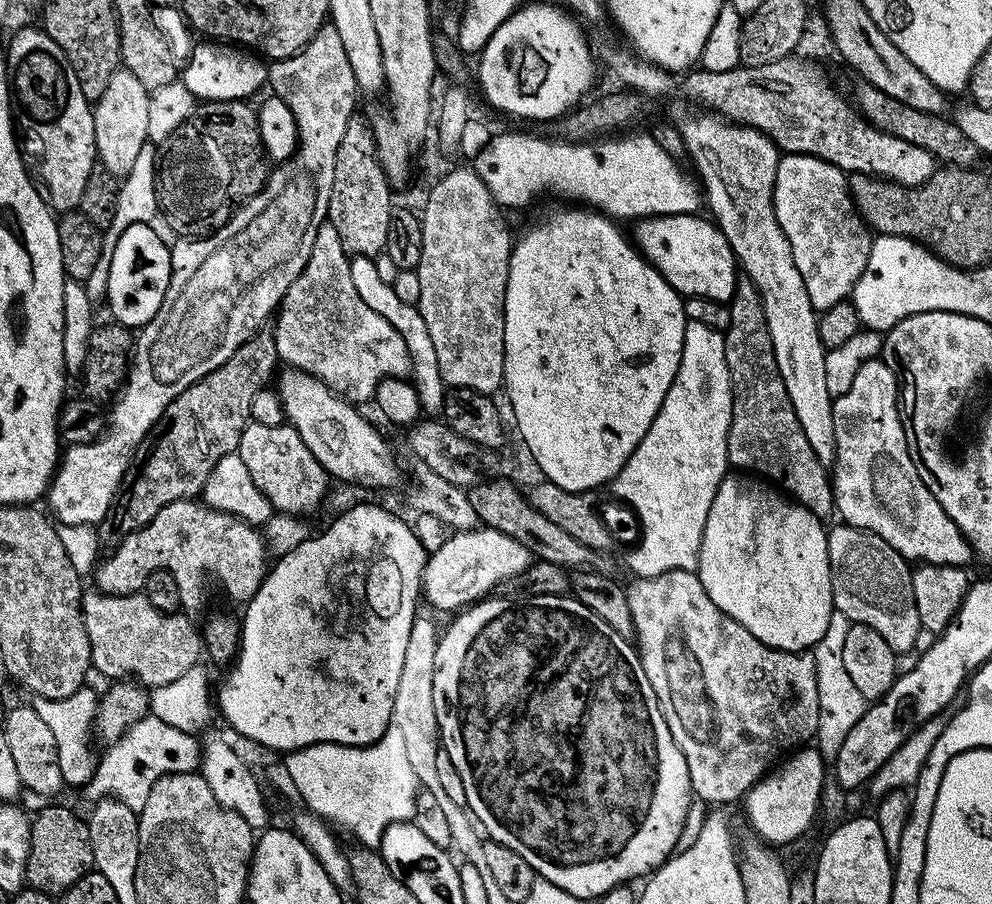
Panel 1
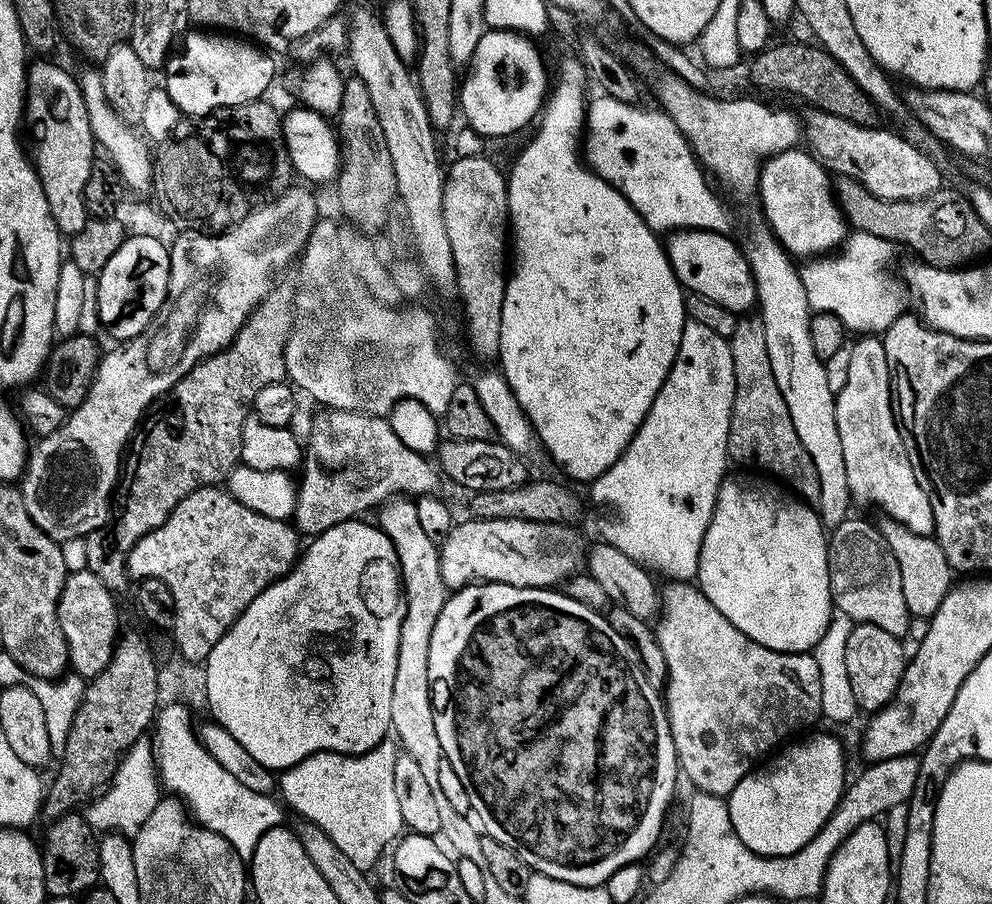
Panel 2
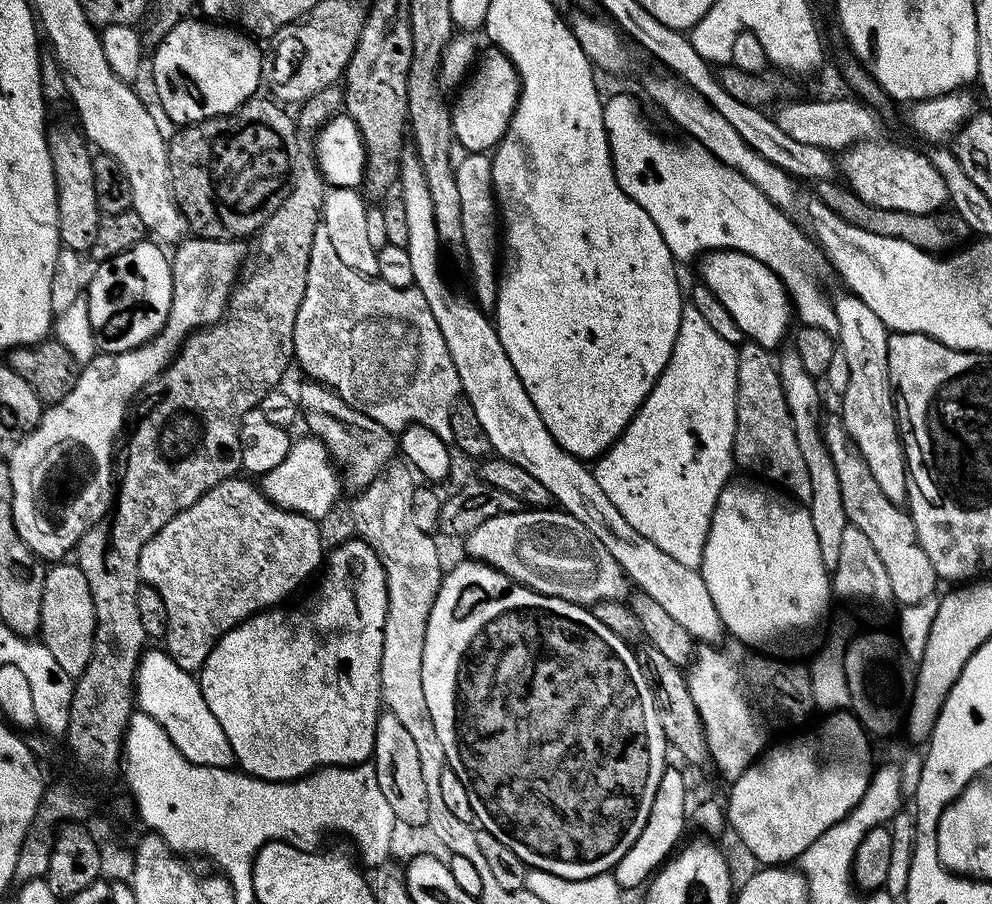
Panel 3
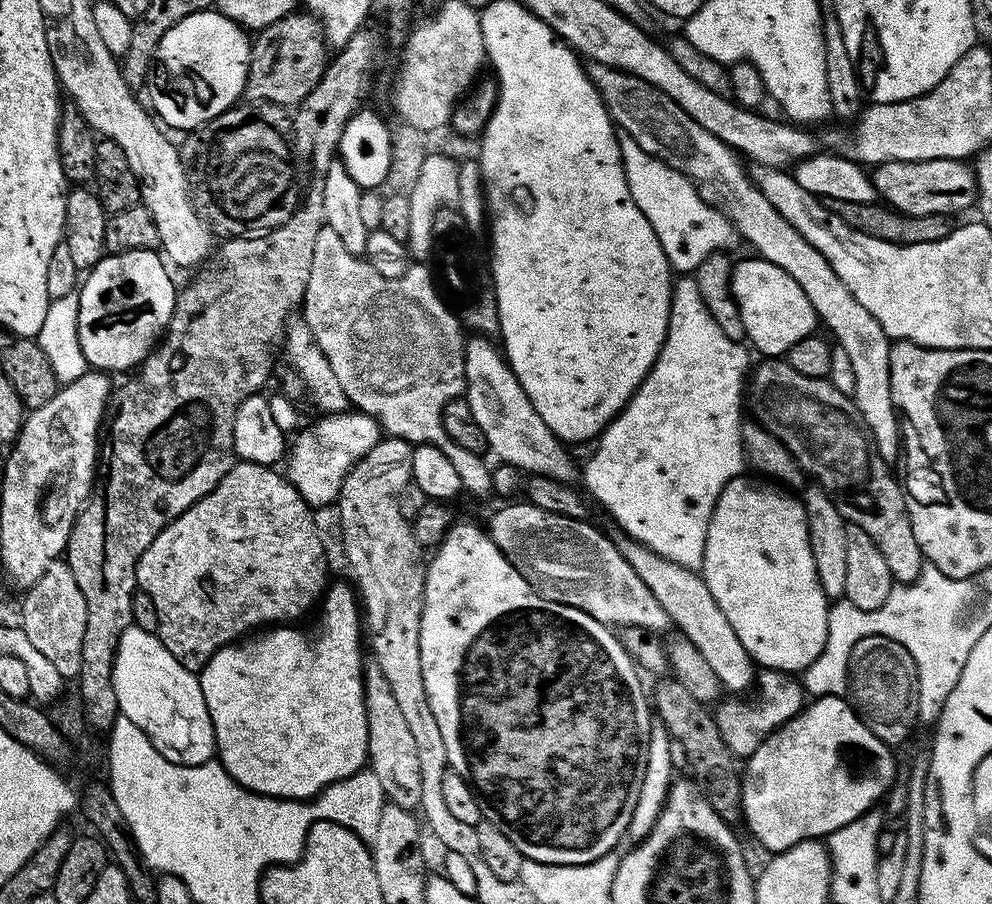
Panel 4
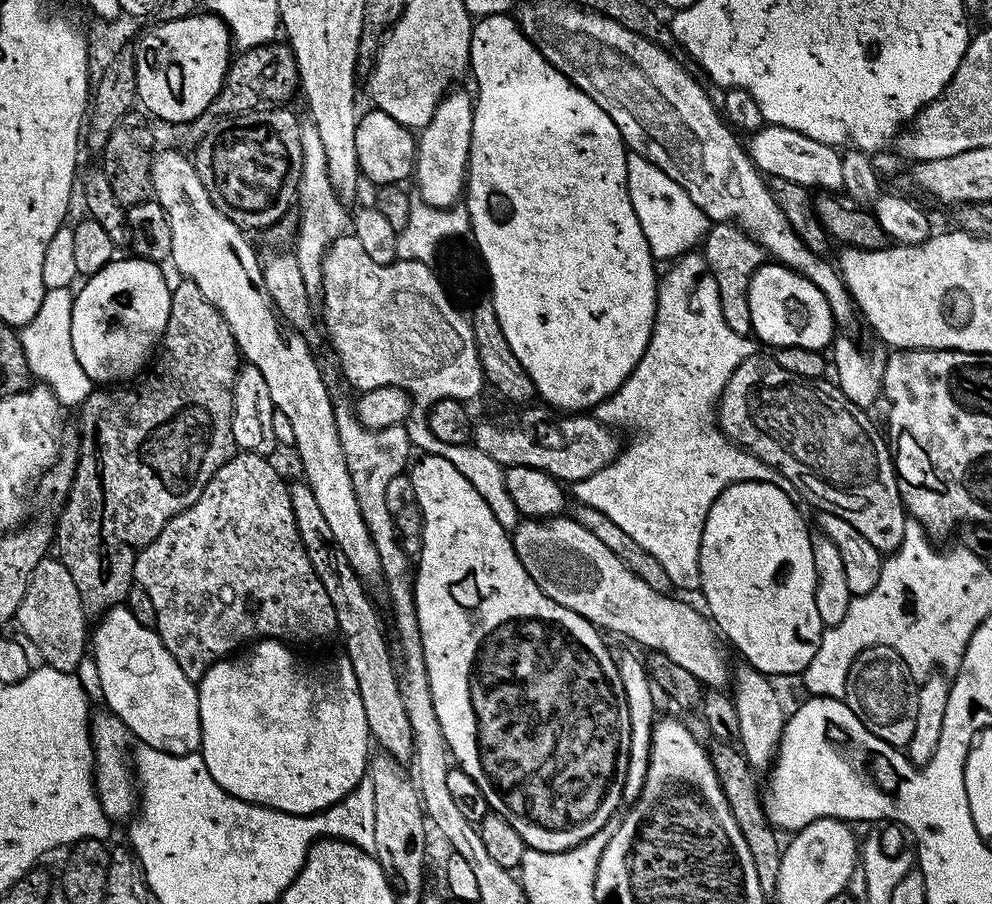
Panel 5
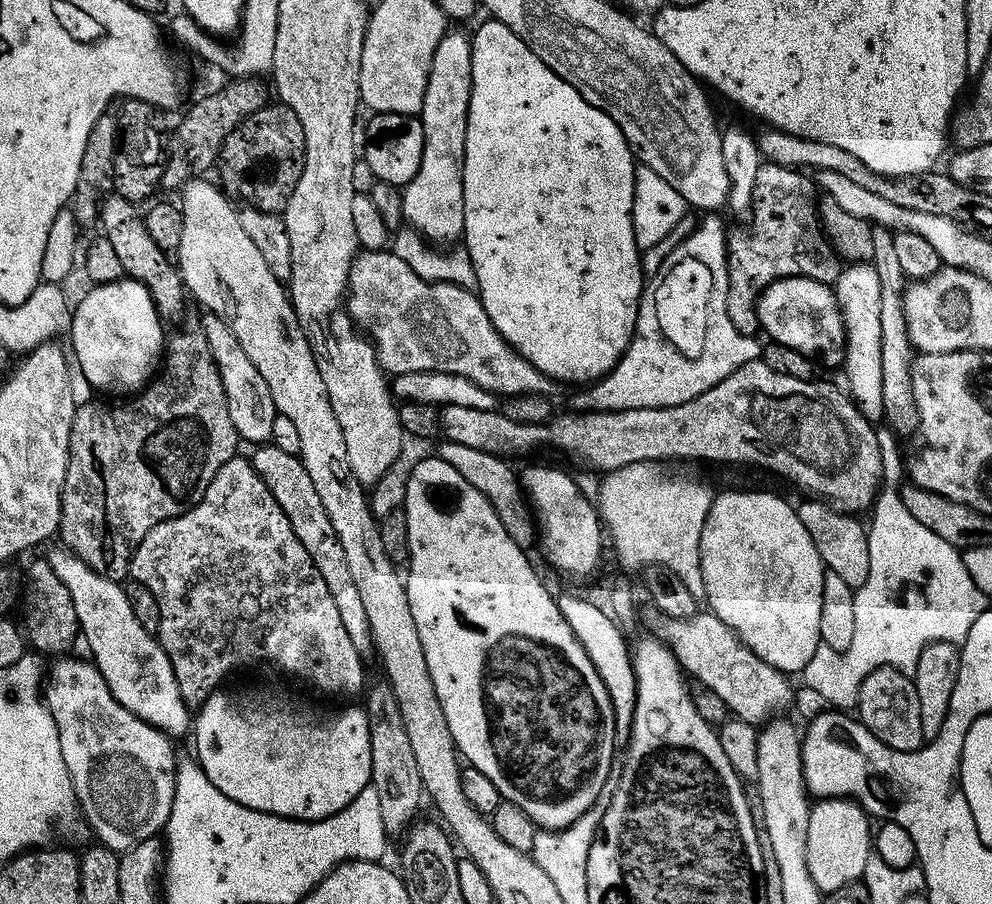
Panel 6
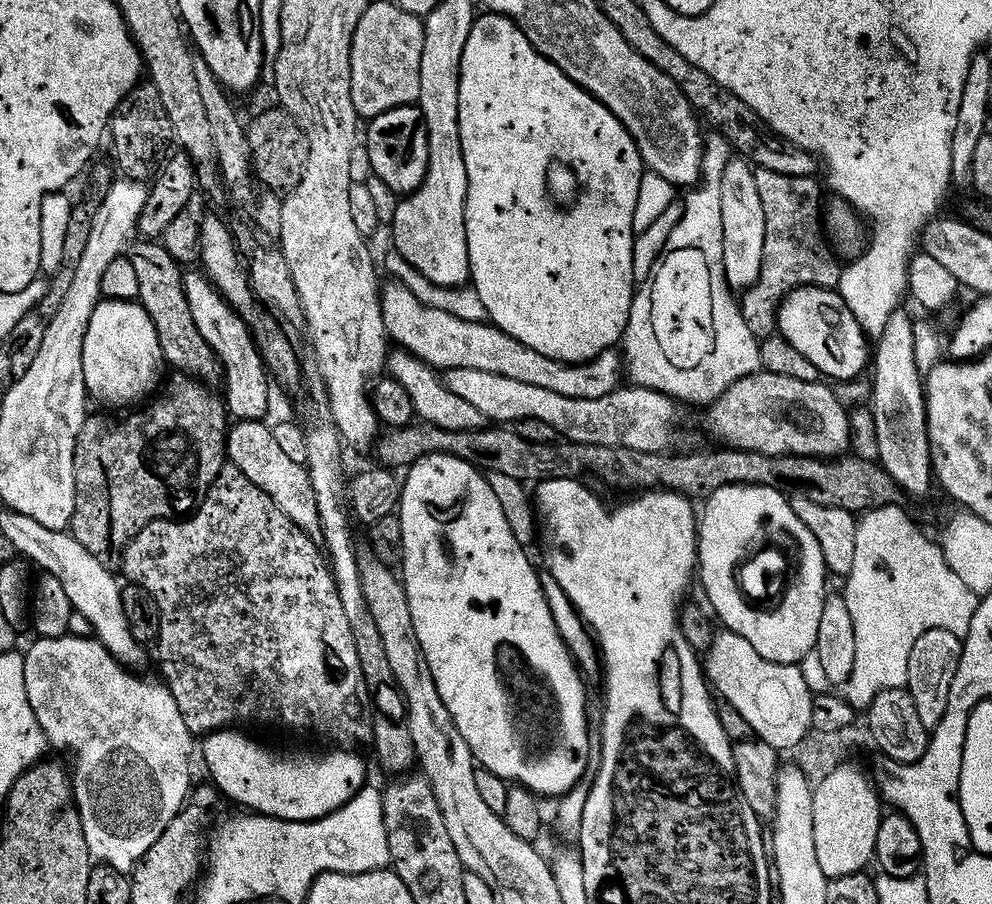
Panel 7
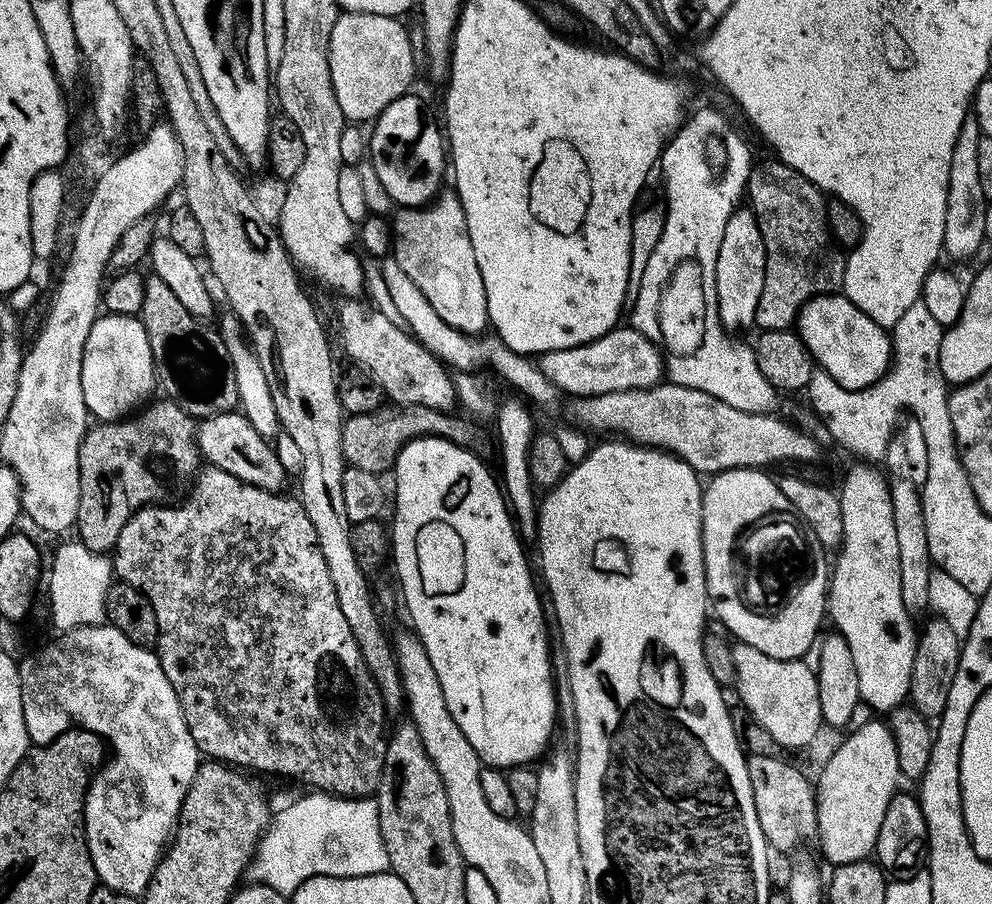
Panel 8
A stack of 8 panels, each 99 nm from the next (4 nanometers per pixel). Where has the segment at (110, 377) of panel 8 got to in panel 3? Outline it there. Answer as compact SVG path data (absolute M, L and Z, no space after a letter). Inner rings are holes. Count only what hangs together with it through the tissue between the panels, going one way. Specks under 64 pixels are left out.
M141 242L114 258L97 263L96 273L91 273L86 284L90 326L96 335L96 347L100 352L125 352L152 340L162 330L172 305L172 265L165 249L159 243Z

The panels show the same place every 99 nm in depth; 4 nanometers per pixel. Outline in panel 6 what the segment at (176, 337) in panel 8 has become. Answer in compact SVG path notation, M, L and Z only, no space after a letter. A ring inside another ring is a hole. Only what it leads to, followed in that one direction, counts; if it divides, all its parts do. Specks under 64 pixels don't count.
M113 194L106 197L100 204L99 231L110 242L110 246L114 246L114 254L118 254L118 259L122 261L124 276L146 286L161 321L180 320L184 316L186 289L179 267L170 259L169 253L158 250L154 238L150 238L150 230L146 230L141 209L136 208L139 207L133 201L121 196Z

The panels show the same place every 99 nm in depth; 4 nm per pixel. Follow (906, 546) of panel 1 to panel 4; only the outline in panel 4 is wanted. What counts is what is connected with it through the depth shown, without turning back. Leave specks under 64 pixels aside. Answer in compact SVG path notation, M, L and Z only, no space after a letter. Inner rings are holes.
M589 63L586 71L604 99L612 123L621 133L634 138L646 154L657 156L664 164L687 176L709 201L728 204L726 215L732 227L742 240L744 236L746 243L756 247L755 255L774 262L774 266L786 270L786 274L802 286L802 291L814 306L819 323L832 331L831 339L844 351L846 358L850 358L850 366L854 370L851 397L874 438L880 457L889 462L895 461L895 456L897 459L902 452L902 425L890 394L892 344L874 314L870 314L870 310L866 310L866 306L862 306L862 302L846 290L846 282L834 274L830 262L826 262L826 258L822 258L822 254L818 254L818 250L814 250L814 246L810 246L810 242L806 242L806 238L802 238L802 234L798 234L798 230L794 230L794 226L790 226L790 222L786 222L774 206L770 206L770 198L758 190L749 169L740 165L741 157L731 146L710 134L710 130L702 130L702 126L694 122L694 118L690 118L690 114L686 114L674 98L650 86L650 82L605 64Z

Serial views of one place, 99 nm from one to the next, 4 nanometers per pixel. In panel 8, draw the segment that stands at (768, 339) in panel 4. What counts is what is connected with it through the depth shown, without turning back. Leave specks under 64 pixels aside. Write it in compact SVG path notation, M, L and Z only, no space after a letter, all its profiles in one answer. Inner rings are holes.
M843 294L816 296L810 300L801 310L795 327L819 371L830 374L838 386L851 392L861 392L871 384L877 384L892 363L889 333L874 322L874 318L862 314L862 310Z

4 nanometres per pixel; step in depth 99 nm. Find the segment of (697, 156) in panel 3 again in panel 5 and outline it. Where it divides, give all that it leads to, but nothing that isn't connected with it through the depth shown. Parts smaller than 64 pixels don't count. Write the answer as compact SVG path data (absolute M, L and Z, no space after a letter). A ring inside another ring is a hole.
M635 154L629 155L626 162L626 186L630 190L630 202L634 206L634 214L638 214L638 222L646 234L646 242L650 246L653 257L657 261L671 261L691 253L692 248L701 243L707 236L710 227L708 216L690 202L690 194L674 182L658 166Z

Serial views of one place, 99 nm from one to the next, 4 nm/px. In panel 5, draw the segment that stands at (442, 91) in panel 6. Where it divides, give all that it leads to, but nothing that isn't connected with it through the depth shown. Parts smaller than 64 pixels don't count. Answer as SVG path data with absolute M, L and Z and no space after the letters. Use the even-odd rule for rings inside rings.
M456 91L447 93L434 110L429 124L418 132L414 181L420 196L430 207L449 208L466 192L470 138L474 126L474 96L471 91Z

